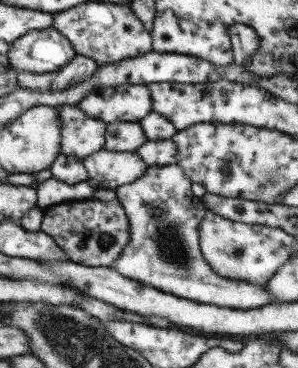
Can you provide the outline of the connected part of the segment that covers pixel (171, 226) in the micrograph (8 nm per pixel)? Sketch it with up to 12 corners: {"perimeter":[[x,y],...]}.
{"perimeter":[[177,163],[114,192],[129,239],[110,268],[202,304],[250,310],[264,286],[202,259],[206,211]]}

